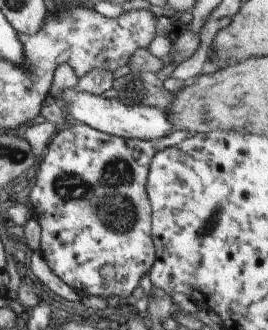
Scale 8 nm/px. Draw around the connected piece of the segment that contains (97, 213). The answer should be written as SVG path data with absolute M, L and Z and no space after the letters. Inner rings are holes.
M77 122L61 127L51 138L38 162L36 185L24 194L29 194L25 197L29 199L32 218L42 227L38 252L50 270L85 299L90 294L101 299L130 297L142 276L151 270L155 247L151 238L151 203L146 189L149 167L156 153L183 142L188 136L186 130L176 129L155 141L124 139Z

